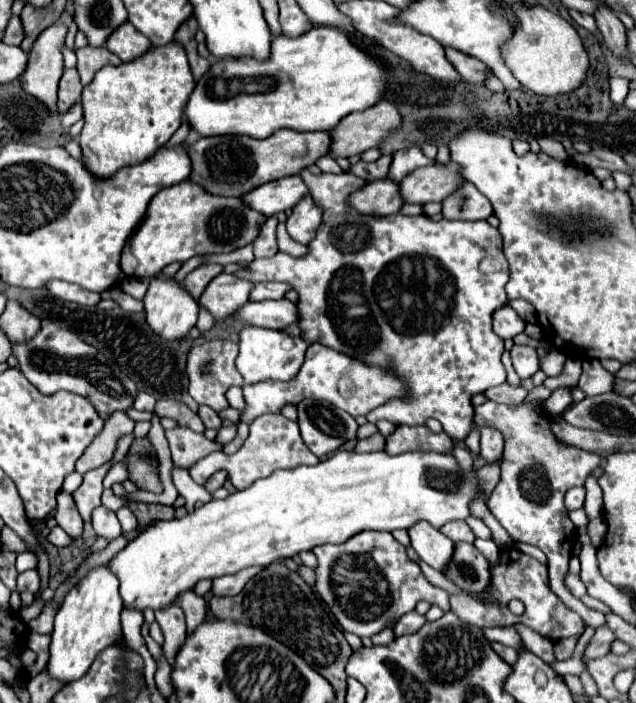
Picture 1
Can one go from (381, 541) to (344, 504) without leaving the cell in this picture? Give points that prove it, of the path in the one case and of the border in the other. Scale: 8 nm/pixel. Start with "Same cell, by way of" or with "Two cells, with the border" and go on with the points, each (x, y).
Two cells, with the border (313, 551), (315, 547), (321, 545), (342, 544), (342, 542), (346, 542), (354, 534), (366, 530), (392, 533)

